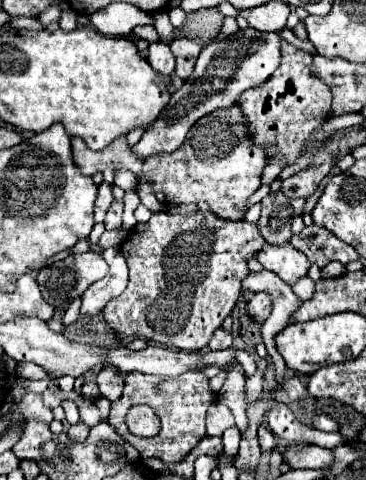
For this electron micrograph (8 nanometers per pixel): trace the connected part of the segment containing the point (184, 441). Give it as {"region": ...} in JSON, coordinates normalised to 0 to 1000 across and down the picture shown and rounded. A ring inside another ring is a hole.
{"region":[[[369,773],[369,777],[347,777],[336,823],[325,827],[325,835],[303,840],[303,860],[292,877],[352,927],[363,927],[380,940],[385,952],[429,952],[451,965],[489,965],[560,910],[560,860],[571,844],[587,835],[593,835],[593,819],[571,806],[571,785],[555,781],[549,773],[511,773],[489,785],[423,785]],[[374,840],[396,840],[429,856],[440,873],[440,898],[429,910],[396,915],[352,902],[342,885],[342,860],[358,844]]]}

